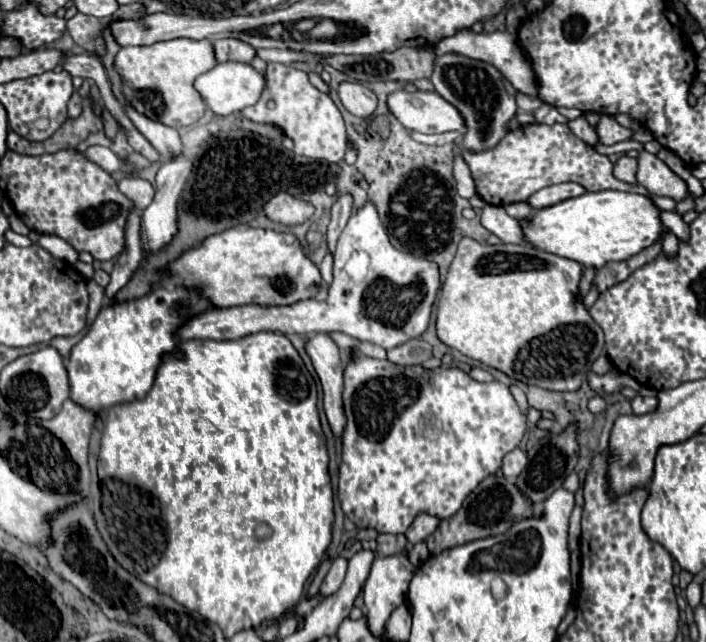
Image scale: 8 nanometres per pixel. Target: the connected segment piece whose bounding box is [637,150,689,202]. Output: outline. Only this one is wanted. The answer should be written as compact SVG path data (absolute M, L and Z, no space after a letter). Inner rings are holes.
M639 150L639 170L637 170L637 182L645 186L651 194L673 198L675 202L681 202L689 196L689 188L683 178L679 178L663 160L659 160L655 154L649 154L645 150Z

